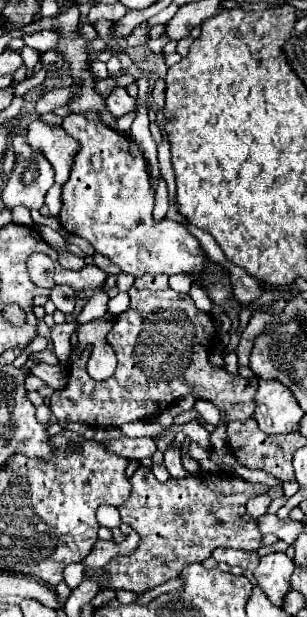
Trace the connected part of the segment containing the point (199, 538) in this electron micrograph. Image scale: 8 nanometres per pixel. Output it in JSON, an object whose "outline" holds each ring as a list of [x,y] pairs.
{"outline":[[[138,467],[130,483],[132,493],[118,509],[122,523],[140,535],[140,543],[134,553],[118,555],[100,569],[84,569],[84,577],[98,579],[100,589],[144,593],[178,577],[186,565],[202,563],[216,547],[244,551],[258,551],[262,547],[262,533],[256,527],[256,519],[246,513],[246,503],[252,497],[268,493],[268,485],[264,483],[246,481],[230,471],[186,475],[184,479],[170,477],[166,483],[160,483],[150,467]]]}

